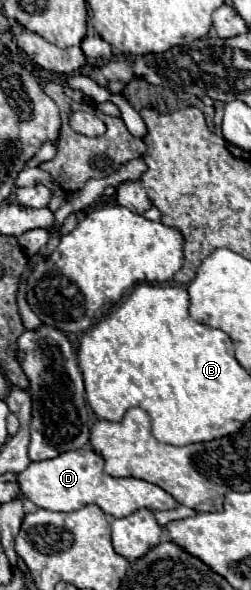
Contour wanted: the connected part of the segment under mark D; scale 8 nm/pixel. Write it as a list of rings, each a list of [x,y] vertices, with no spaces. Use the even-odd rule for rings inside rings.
[[[90,445],[76,451],[66,451],[56,459],[32,461],[22,473],[16,475],[16,479],[22,495],[30,499],[34,505],[48,511],[76,511],[90,503],[96,503],[104,513],[112,517],[126,517],[142,507],[148,507],[152,511],[166,511],[178,505],[174,497],[158,485],[134,477],[120,479],[106,475],[102,455],[96,453]]]

